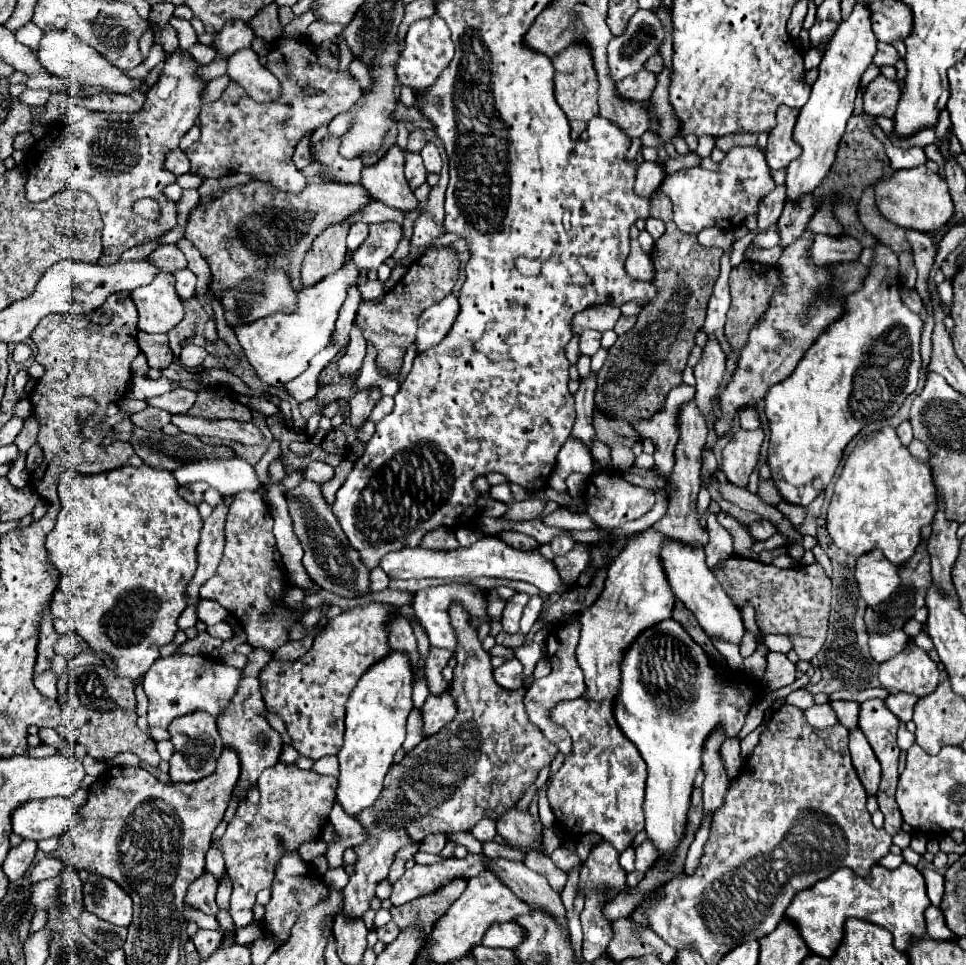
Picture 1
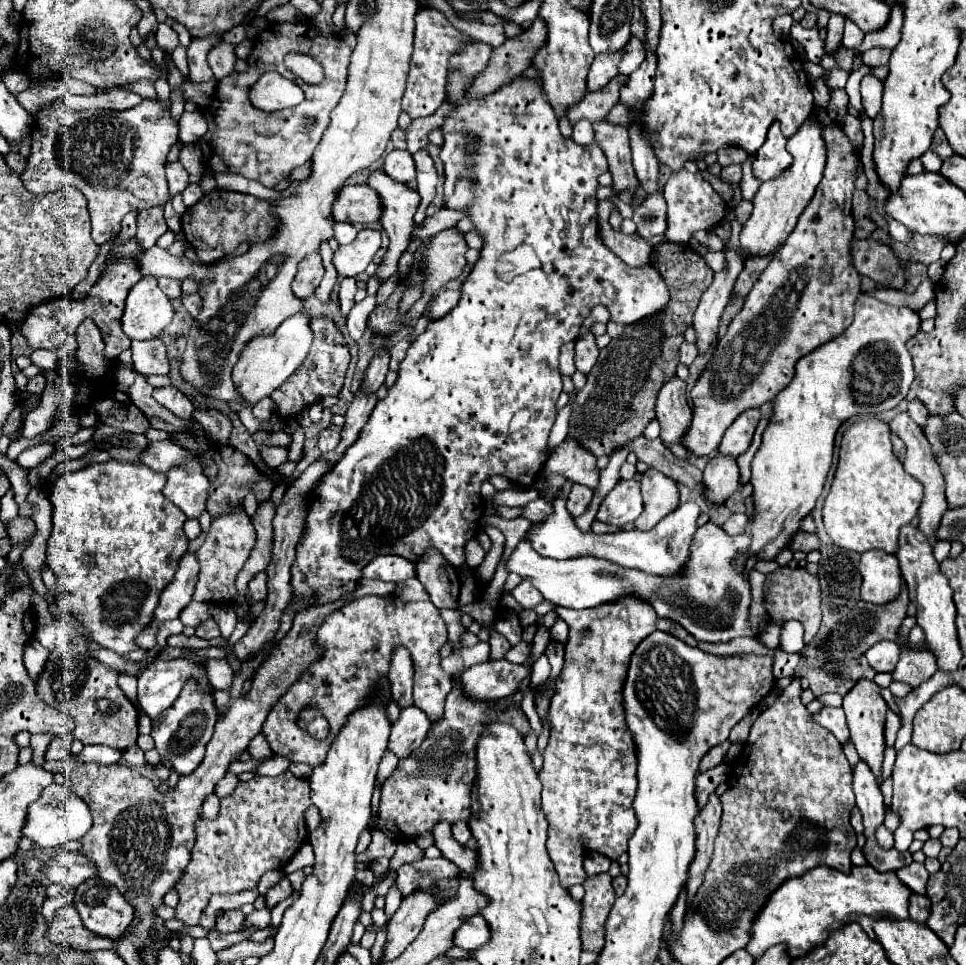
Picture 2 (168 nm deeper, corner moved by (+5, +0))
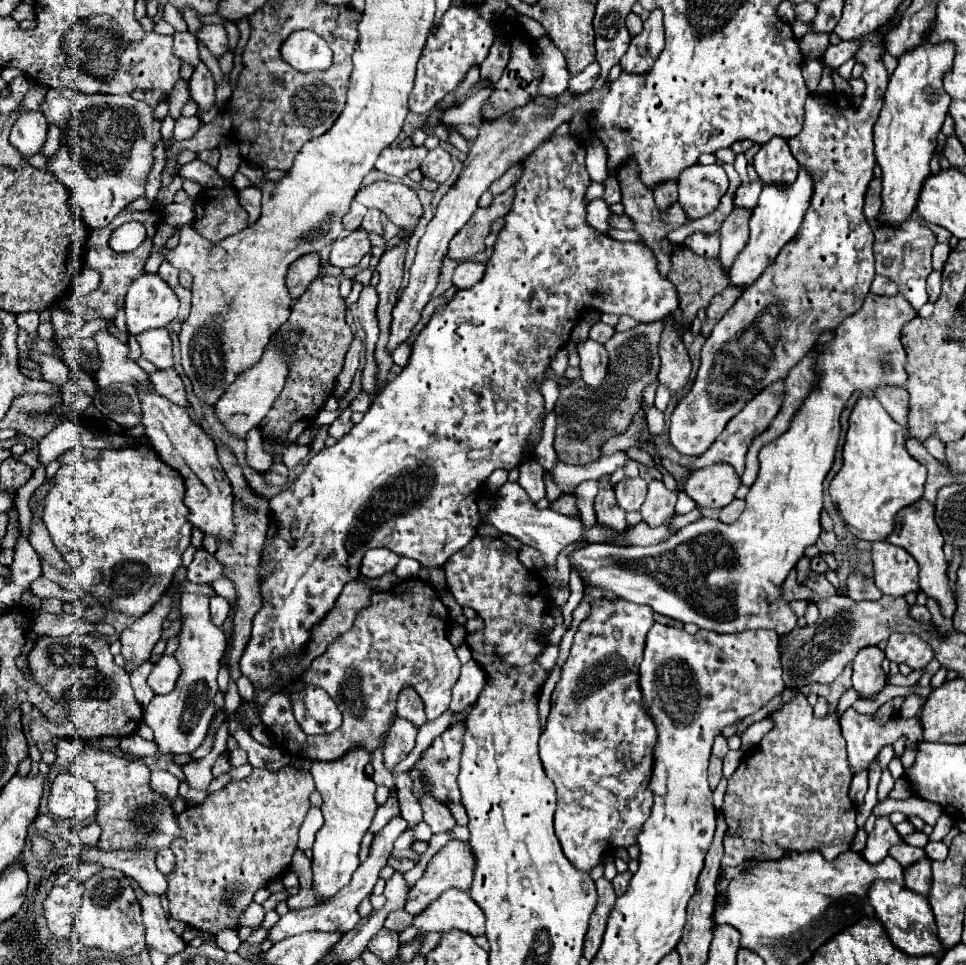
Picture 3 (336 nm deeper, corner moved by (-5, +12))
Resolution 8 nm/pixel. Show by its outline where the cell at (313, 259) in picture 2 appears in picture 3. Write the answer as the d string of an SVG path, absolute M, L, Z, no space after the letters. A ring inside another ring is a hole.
M307 254L295 260L287 272L287 290L291 300L297 300L315 276L319 276L319 254Z

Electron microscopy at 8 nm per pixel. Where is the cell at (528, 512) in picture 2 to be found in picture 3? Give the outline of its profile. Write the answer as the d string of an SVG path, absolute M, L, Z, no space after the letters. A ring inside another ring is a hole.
M563 494L557 502L551 504L551 508L563 516L573 516L579 518L579 508L577 508L577 498L573 494Z

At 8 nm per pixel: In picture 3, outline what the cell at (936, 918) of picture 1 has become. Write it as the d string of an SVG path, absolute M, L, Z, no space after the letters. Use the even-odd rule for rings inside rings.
M923 858L923 860L907 866L903 876L905 876L905 886L907 888L927 896L929 886L931 886L931 860Z

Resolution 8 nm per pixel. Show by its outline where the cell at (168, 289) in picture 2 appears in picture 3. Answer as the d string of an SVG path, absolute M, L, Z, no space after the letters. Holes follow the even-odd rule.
M163 260L163 264L159 266L159 272L157 272L157 274L159 274L159 276L161 276L161 278L171 286L171 288L179 284L179 278L177 278L179 270L177 270L177 268L173 268L167 260Z

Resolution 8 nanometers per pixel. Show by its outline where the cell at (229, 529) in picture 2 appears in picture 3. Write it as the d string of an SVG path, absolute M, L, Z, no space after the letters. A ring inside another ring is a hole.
M199 548L193 556L193 562L187 566L187 580L195 584L209 584L211 580L221 576L223 576L223 566L215 560L215 556Z

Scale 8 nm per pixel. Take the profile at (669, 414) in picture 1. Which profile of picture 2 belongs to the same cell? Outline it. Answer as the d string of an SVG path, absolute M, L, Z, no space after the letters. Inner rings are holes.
M649 468L641 478L641 494L645 502L643 514L635 520L637 530L651 530L661 518L671 514L679 506L679 488L677 484L657 472L655 468Z

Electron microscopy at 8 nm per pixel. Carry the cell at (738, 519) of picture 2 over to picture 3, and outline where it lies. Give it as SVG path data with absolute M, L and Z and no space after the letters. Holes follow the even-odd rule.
M733 500L733 502L727 504L725 508L721 508L721 512L719 512L719 520L725 522L725 524L733 524L733 522L741 516L743 508L745 508L745 500Z

